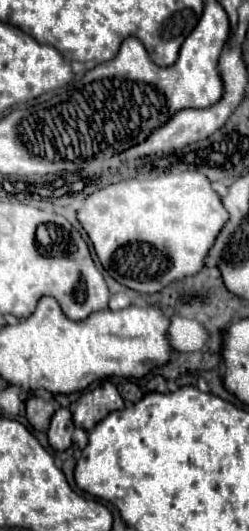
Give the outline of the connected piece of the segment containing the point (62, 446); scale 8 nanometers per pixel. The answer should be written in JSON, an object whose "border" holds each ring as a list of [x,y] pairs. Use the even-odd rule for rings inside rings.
{"border":[[[60,408],[56,410],[50,430],[48,430],[48,442],[54,450],[66,450],[72,444],[72,432],[74,432],[74,424],[72,424],[72,412],[68,408]]]}

